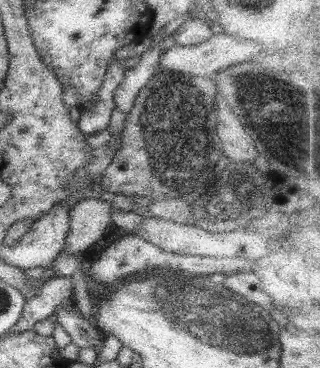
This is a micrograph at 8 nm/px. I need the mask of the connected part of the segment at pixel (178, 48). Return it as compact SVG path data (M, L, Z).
M217 30L211 38L195 45L173 45L171 49L163 52L158 66L159 73L181 73L199 77L213 77L215 72L245 62L259 54L259 46L251 40L239 40L233 36L227 36L222 30Z

